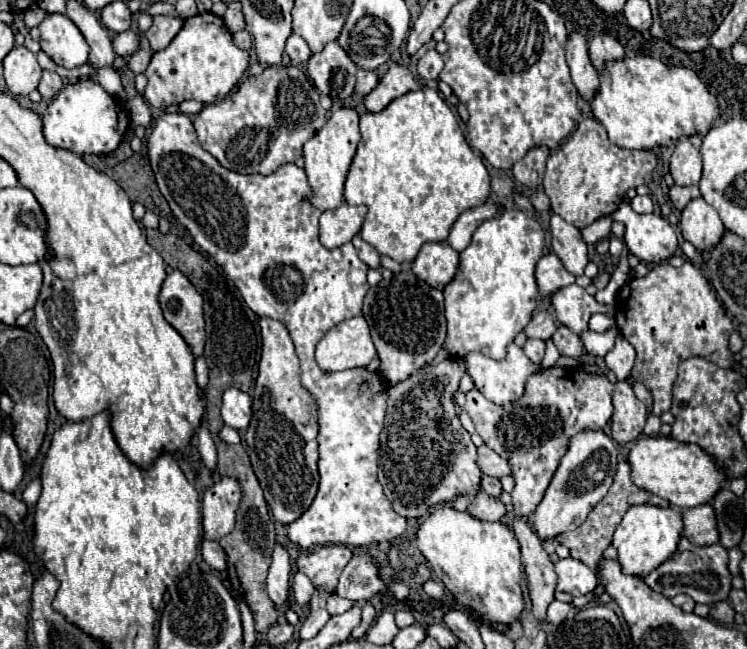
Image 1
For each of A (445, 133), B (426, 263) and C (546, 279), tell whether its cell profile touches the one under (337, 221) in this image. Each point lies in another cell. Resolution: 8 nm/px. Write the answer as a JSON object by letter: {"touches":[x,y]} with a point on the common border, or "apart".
{"A":{"touches":[365,214]},"B":"apart","C":"apart"}

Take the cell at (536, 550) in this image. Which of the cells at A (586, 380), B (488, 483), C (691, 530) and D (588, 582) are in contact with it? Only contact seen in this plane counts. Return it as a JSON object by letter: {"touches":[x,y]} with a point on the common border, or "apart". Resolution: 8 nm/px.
{"A":{"touches":[524,517]},"B":"apart","C":"apart","D":{"touches":[555,575]}}

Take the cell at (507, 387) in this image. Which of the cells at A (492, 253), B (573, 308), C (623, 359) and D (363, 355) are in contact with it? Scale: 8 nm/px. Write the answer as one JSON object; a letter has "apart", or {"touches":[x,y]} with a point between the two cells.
{"A":{"touches":[489,356]},"B":"apart","C":"apart","D":"apart"}

